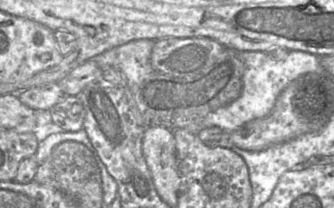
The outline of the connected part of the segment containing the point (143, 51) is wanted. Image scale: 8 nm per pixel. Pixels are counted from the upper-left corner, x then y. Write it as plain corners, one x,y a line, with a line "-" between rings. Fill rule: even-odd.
140,39
128,42
107,50
93,58
102,68
115,67
125,76
126,85
132,88
154,72
150,56
155,44
151,39

